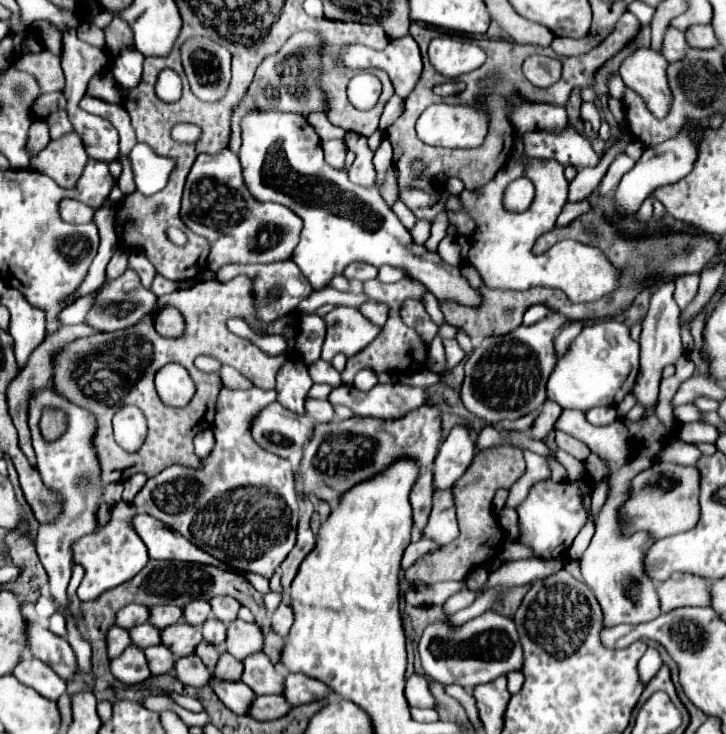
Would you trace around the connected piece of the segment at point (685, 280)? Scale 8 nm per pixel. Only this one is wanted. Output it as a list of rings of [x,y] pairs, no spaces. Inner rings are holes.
[[[682,274],[682,276],[676,278],[674,298],[676,298],[676,302],[682,310],[694,300],[694,296],[698,292],[698,282],[700,282],[698,274]]]

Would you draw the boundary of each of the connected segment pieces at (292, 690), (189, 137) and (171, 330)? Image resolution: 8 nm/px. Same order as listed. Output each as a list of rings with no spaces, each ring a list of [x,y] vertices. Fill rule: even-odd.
[[[302,674],[286,676],[284,696],[292,706],[322,700],[322,698],[328,698],[330,694],[332,694],[332,688],[326,688],[326,684],[322,684],[320,680],[314,680],[310,676],[302,676]]]
[[[178,124],[171,130],[171,136],[176,142],[184,144],[192,144],[192,142],[198,142],[200,136],[202,136],[202,130],[194,124]]]
[[[162,308],[156,314],[156,330],[158,334],[166,336],[166,338],[178,338],[184,336],[186,324],[184,324],[184,316],[178,308]]]

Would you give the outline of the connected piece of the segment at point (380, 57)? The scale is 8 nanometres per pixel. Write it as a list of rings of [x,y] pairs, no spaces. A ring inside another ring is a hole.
[[[402,36],[400,40],[398,38],[390,40],[384,50],[372,50],[360,44],[344,46],[340,52],[340,60],[348,68],[362,68],[362,70],[366,70],[368,64],[374,64],[374,68],[380,68],[390,76],[396,94],[406,98],[420,78],[422,60],[418,44],[412,36]],[[350,48],[352,48],[352,58],[346,58]]]

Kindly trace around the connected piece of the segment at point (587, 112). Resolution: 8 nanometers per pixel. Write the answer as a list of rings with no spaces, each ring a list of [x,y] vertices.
[[[582,102],[582,108],[580,108],[580,114],[584,120],[588,120],[592,124],[592,130],[598,134],[600,128],[600,112],[598,108],[592,104],[592,102]]]

